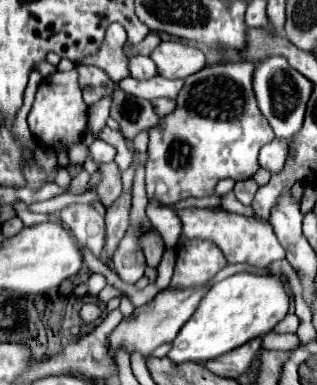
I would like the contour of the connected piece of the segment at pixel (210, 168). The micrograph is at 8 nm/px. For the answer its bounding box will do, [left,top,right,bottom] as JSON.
[146,61,274,205]

